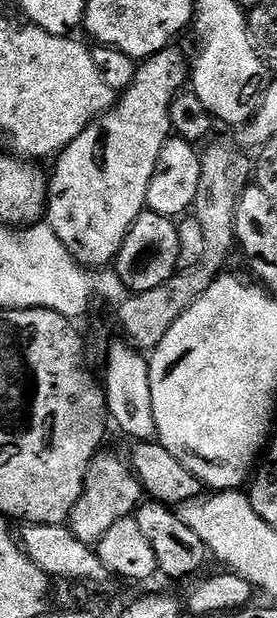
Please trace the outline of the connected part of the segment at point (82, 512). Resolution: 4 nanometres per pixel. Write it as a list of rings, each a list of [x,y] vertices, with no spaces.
[[[102,449],[87,469],[83,493],[79,493],[79,501],[75,501],[75,509],[71,509],[69,514],[68,529],[79,537],[79,541],[95,545],[107,534],[107,529],[115,525],[115,521],[130,518],[142,502],[141,483],[130,467],[128,458],[124,454],[116,455],[113,451]]]

